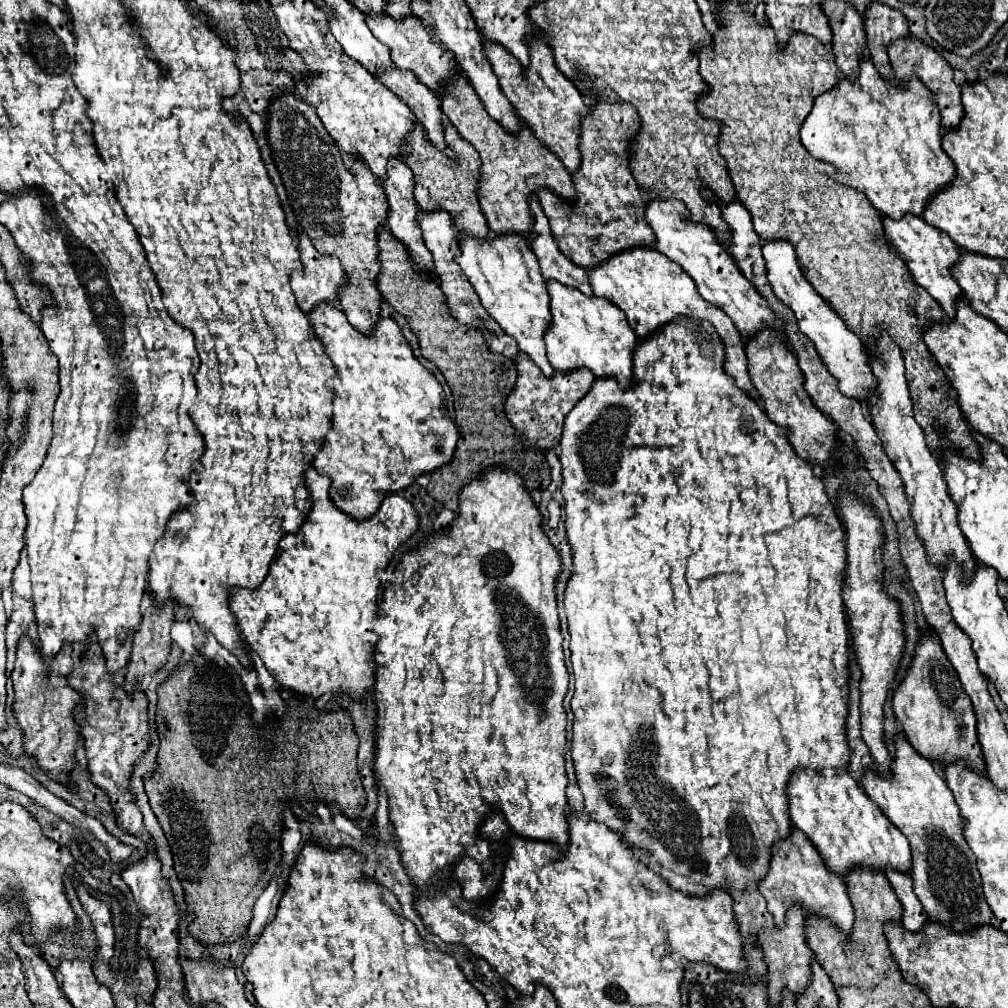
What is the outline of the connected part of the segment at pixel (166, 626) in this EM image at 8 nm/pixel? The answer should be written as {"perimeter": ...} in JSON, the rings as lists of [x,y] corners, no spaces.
{"perimeter":[[[146,593],[142,599],[142,623],[140,629],[134,635],[134,643],[132,643],[132,659],[128,663],[128,673],[126,673],[126,683],[124,689],[128,695],[132,695],[138,689],[138,683],[144,677],[152,677],[154,673],[158,673],[170,655],[170,627],[174,623],[174,603],[166,603],[166,607],[156,609],[154,607],[154,599],[150,599],[150,595]]]}

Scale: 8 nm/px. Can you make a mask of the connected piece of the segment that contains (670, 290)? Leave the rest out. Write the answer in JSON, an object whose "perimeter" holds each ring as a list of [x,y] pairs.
{"perimeter":[[[636,247],[628,249],[624,253],[612,255],[606,263],[586,271],[594,289],[596,297],[610,299],[618,309],[622,309],[628,317],[630,327],[638,335],[638,339],[646,339],[654,331],[662,329],[664,325],[680,319],[680,317],[690,317],[690,319],[700,319],[700,321],[710,321],[726,345],[726,357],[724,357],[724,369],[730,377],[734,377],[736,385],[748,393],[750,397],[756,399],[756,389],[750,381],[748,375],[748,361],[744,355],[744,341],[734,329],[734,323],[728,319],[726,313],[720,311],[720,307],[714,307],[706,303],[696,287],[694,281],[678,267],[674,261],[666,259],[660,251],[656,249],[646,249],[646,247]]]}

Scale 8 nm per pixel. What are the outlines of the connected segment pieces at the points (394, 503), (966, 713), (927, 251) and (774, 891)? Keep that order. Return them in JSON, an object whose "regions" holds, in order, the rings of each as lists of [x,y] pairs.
{"regions":[[[[310,467],[306,471],[306,485],[314,505],[308,519],[300,527],[300,533],[288,533],[280,539],[280,555],[270,565],[270,571],[258,589],[232,591],[230,609],[238,619],[238,629],[242,631],[246,643],[260,655],[268,673],[280,683],[280,687],[312,699],[320,699],[326,693],[346,693],[354,701],[366,701],[370,699],[376,671],[372,643],[390,631],[390,622],[384,621],[385,613],[379,604],[399,563],[398,550],[406,539],[418,531],[420,519],[410,501],[390,493],[372,519],[354,521],[348,515],[340,515],[340,511],[332,507],[334,503],[330,503],[328,497],[330,479]]],[[[922,629],[912,665],[898,689],[894,689],[892,707],[902,731],[906,733],[906,739],[918,753],[938,761],[940,765],[962,759],[970,769],[986,773],[980,753],[982,749],[976,737],[976,715],[972,701],[964,693],[954,667],[948,663],[940,639],[930,629]]],[[[904,215],[900,221],[892,221],[884,217],[884,231],[890,247],[902,257],[902,261],[908,267],[908,273],[912,275],[914,283],[924,287],[944,309],[944,313],[954,319],[956,315],[956,303],[962,299],[962,289],[958,287],[956,279],[952,277],[950,269],[958,263],[960,259],[960,249],[958,245],[942,231],[936,227],[930,227],[924,223],[922,217],[916,215]]],[[[792,825],[792,831],[786,839],[776,841],[770,849],[770,869],[766,877],[758,883],[758,891],[768,901],[768,911],[774,917],[774,923],[780,927],[784,923],[786,911],[798,903],[808,913],[816,913],[820,917],[828,917],[832,923],[838,925],[838,929],[846,935],[850,935],[852,923],[854,923],[854,907],[846,895],[844,879],[838,877],[838,873],[832,873],[824,859],[820,857],[814,843],[802,835],[800,829]]]]}

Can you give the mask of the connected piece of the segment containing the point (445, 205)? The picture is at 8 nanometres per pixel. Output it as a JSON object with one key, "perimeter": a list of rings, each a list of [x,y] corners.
{"perimeter":[[[446,121],[446,145],[456,151],[458,163],[452,161],[446,153],[440,153],[428,139],[426,133],[422,131],[422,127],[418,127],[418,131],[414,131],[414,135],[410,137],[410,155],[406,155],[406,165],[412,169],[414,179],[416,179],[416,191],[414,191],[414,199],[418,203],[418,207],[422,211],[436,211],[436,209],[444,209],[450,213],[452,223],[458,231],[476,237],[476,239],[486,239],[490,235],[486,217],[482,215],[482,209],[478,205],[478,181],[480,181],[480,157],[478,151],[466,143],[456,131],[454,125]]]}

